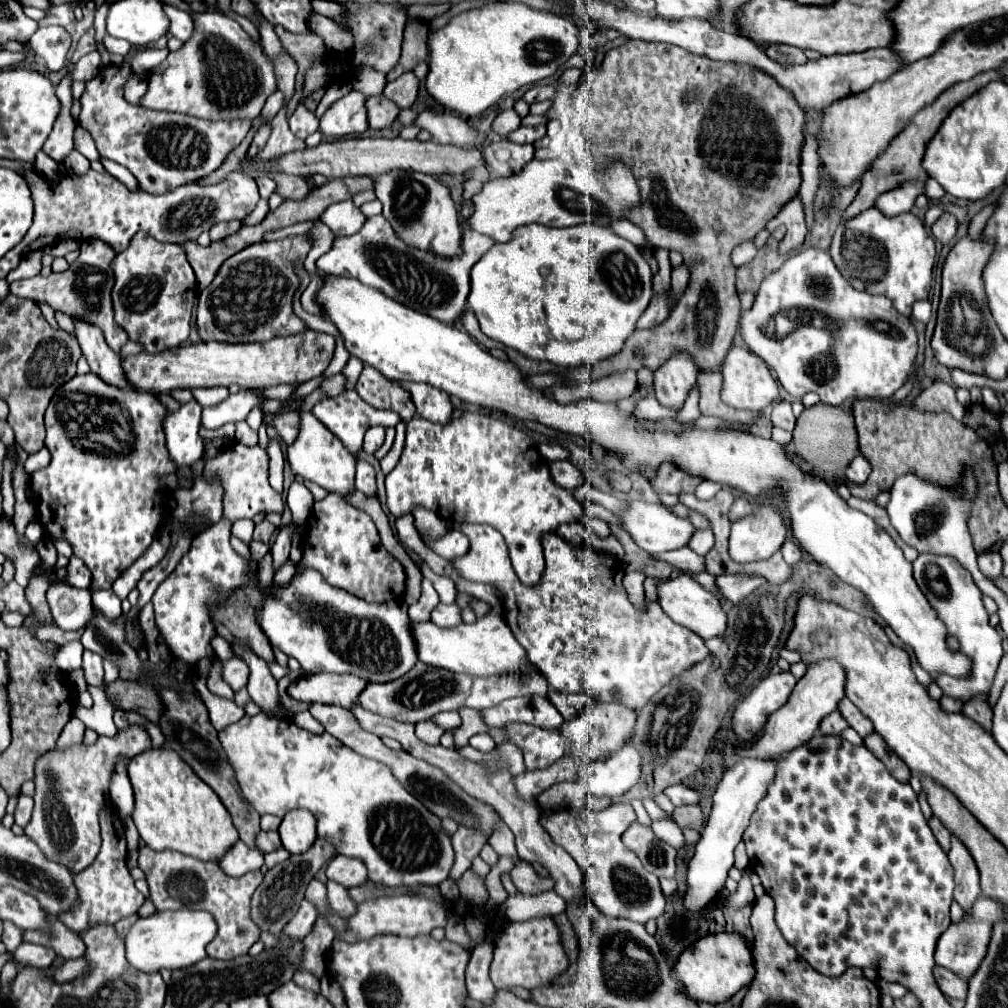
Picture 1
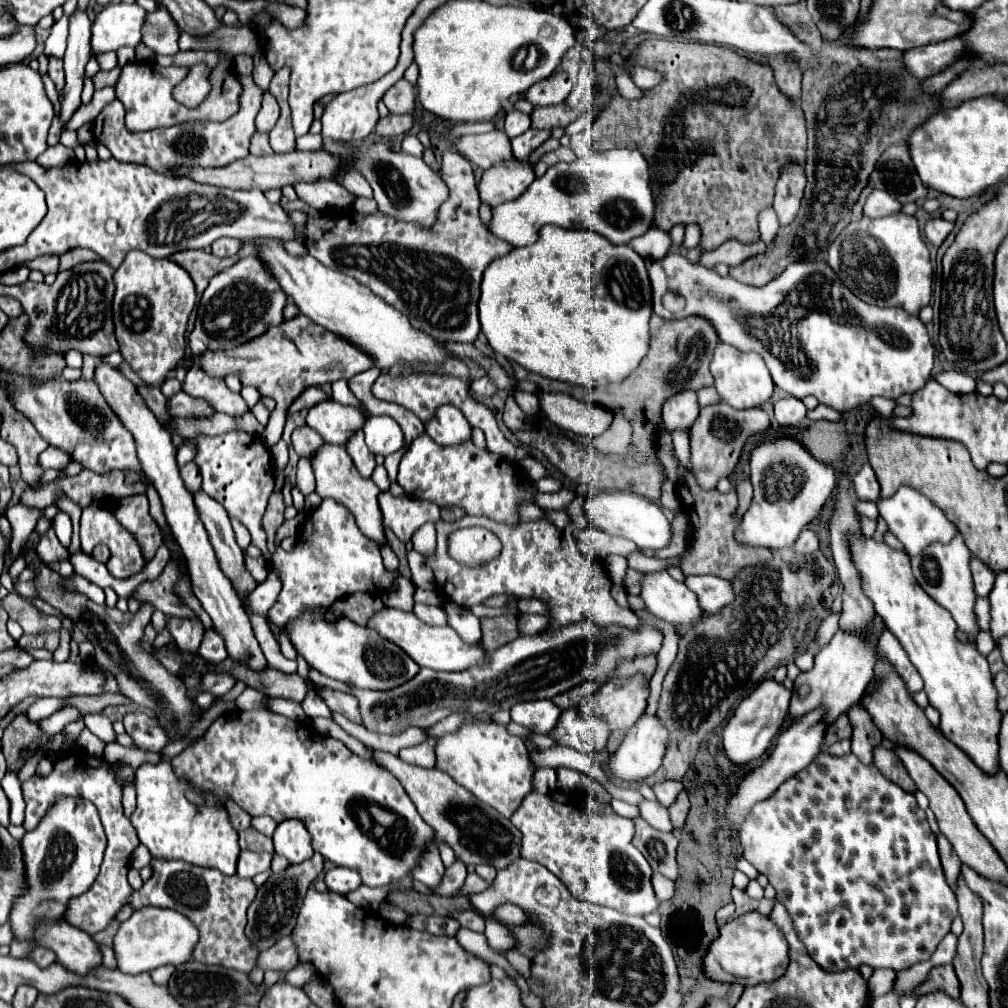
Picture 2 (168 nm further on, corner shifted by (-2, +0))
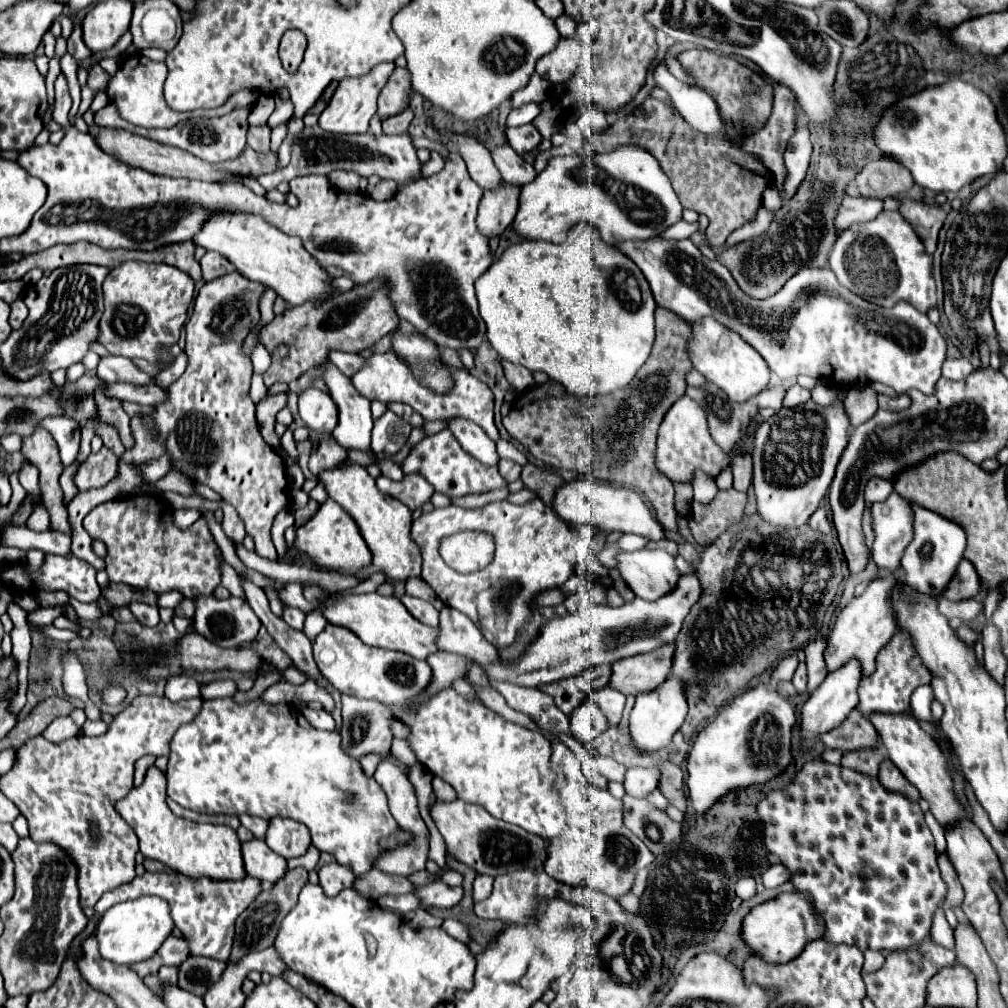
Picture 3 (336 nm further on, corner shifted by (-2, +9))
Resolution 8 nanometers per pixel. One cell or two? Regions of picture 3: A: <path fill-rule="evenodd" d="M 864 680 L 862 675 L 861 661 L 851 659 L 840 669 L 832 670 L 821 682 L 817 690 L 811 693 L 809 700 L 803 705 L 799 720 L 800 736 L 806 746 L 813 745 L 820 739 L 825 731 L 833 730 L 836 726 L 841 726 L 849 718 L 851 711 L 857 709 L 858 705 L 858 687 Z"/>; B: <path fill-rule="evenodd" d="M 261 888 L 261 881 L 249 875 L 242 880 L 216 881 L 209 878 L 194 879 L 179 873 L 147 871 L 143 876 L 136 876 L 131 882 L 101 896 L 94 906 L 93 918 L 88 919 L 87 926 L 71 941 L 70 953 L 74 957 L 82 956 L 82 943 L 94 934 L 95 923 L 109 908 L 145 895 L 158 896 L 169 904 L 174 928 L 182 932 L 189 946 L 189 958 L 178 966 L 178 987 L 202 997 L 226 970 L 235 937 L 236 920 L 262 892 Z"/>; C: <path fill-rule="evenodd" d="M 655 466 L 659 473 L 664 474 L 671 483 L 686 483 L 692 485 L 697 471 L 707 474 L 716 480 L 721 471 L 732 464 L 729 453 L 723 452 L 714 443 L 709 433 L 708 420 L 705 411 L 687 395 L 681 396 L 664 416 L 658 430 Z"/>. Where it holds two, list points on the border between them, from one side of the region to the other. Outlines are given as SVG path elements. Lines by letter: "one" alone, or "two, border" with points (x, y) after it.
A: one
B: two, border (190, 955), (210, 956), (227, 963)
C: one

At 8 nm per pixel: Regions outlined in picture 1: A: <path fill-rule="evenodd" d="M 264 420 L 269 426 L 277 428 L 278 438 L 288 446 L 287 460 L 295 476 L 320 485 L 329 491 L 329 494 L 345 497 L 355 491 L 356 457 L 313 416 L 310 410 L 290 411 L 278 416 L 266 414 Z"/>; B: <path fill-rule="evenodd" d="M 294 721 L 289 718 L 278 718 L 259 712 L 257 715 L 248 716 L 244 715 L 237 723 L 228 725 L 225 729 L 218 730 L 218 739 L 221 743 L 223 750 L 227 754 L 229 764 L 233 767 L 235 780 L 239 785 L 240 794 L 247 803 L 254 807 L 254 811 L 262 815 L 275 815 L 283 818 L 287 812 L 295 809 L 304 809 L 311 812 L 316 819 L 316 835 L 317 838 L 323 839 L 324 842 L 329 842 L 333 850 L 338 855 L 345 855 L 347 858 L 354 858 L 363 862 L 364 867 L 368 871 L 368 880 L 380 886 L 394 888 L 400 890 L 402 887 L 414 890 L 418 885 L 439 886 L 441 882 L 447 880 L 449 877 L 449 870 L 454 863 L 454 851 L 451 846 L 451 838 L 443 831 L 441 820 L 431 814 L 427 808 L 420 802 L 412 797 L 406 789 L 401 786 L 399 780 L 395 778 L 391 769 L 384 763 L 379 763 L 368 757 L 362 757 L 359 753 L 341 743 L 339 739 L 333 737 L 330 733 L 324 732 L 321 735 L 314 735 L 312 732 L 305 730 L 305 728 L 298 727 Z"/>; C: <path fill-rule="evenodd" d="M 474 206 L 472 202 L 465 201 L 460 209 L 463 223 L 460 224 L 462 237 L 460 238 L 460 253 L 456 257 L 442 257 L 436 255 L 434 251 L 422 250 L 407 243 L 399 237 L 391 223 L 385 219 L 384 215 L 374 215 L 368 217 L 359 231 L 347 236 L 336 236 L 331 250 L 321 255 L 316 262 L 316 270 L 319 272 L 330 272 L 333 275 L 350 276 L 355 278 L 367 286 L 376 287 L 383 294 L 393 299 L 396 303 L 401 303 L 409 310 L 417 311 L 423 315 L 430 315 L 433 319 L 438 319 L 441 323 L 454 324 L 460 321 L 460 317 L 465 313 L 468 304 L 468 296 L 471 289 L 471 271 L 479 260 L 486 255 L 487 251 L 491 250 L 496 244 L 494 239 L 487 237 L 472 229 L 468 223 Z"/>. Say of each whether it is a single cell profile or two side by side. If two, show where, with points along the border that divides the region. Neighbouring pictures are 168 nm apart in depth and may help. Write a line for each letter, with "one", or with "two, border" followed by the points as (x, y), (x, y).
A: two, border (300, 412), (301, 421), (297, 438), (288, 446)
B: one
C: one

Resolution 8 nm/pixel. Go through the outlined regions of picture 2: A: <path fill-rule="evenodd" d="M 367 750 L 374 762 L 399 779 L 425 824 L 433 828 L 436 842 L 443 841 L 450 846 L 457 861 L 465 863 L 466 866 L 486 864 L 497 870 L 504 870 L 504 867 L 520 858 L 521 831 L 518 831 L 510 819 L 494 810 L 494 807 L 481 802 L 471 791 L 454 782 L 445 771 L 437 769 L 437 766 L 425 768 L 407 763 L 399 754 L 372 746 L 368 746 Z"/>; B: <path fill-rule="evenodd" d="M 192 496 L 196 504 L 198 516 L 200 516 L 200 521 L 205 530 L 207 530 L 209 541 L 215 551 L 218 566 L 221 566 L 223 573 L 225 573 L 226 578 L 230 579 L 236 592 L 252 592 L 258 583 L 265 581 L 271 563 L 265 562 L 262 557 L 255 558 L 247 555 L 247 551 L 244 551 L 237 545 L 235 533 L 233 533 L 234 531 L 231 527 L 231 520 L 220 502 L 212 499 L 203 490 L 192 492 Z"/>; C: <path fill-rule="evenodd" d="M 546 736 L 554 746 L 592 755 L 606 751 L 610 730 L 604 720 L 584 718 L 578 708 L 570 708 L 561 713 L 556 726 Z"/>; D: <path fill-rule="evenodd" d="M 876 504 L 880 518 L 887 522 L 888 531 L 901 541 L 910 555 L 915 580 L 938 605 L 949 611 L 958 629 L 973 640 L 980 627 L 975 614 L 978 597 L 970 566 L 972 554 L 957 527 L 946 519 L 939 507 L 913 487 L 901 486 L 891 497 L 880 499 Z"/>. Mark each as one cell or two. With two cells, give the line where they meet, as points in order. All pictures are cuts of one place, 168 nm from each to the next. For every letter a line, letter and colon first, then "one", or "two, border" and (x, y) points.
A: one
B: two, border (244, 551), (243, 564), (258, 582)
C: one
D: two, border (959, 534), (946, 543), (932, 542), (918, 554), (910, 557)

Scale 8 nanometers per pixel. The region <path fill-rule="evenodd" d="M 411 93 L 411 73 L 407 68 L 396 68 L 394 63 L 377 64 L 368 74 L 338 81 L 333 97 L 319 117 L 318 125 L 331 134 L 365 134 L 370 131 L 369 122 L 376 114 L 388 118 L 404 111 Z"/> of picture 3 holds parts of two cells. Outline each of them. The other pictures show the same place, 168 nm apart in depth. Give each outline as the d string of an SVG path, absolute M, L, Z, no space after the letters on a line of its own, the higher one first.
M381 63L373 67L368 74L338 81L333 97L319 117L318 125L331 134L355 135L370 131L369 122L376 115L379 94L395 68L394 63Z
M405 67L395 68L387 84L381 89L376 114L381 118L398 115L407 108L406 103L409 102L411 93L411 73Z

